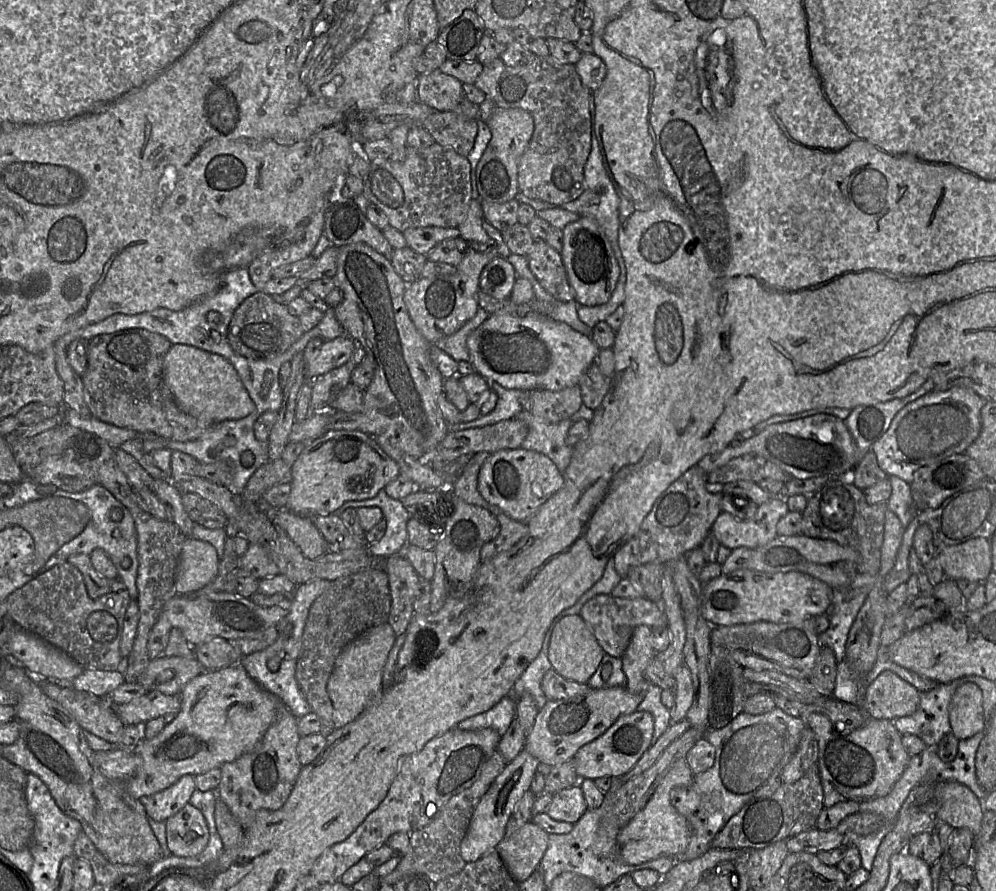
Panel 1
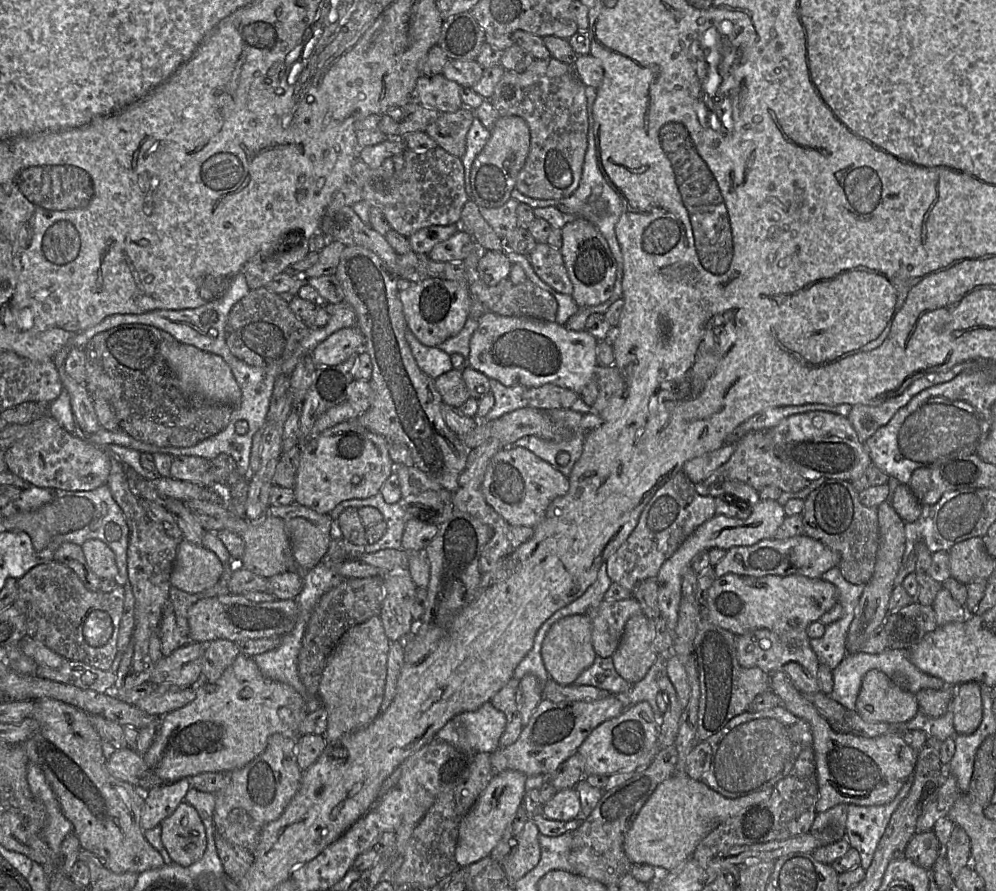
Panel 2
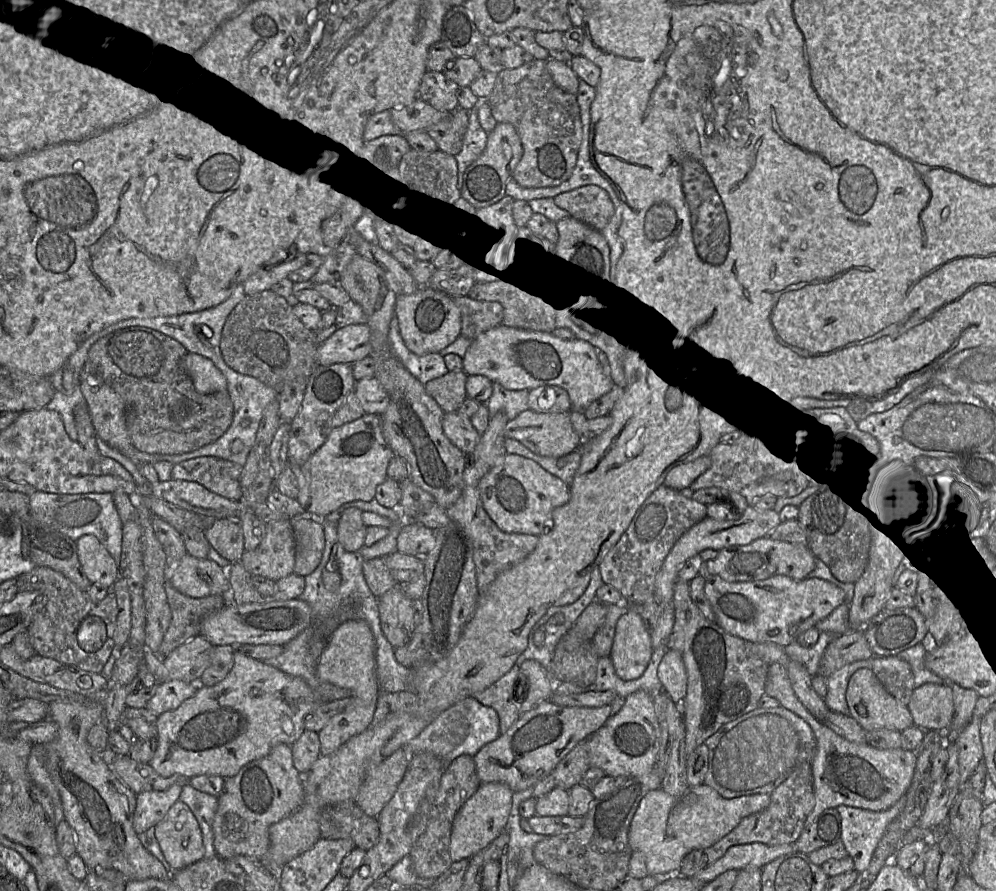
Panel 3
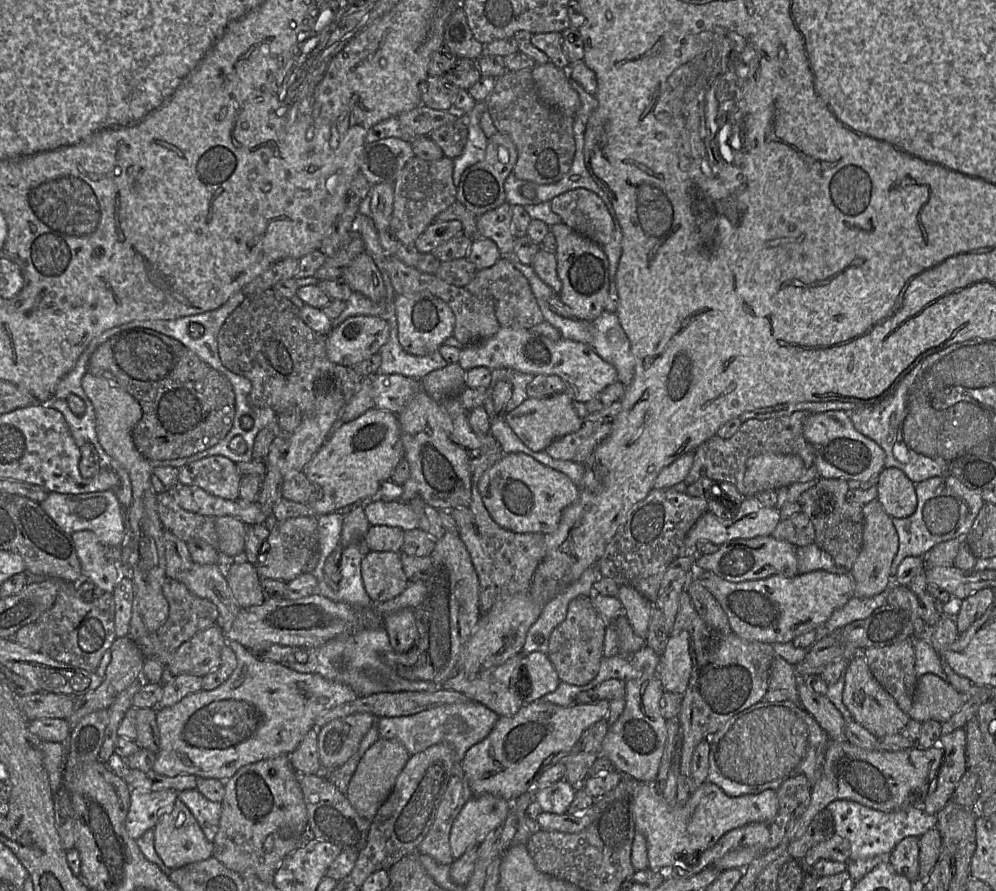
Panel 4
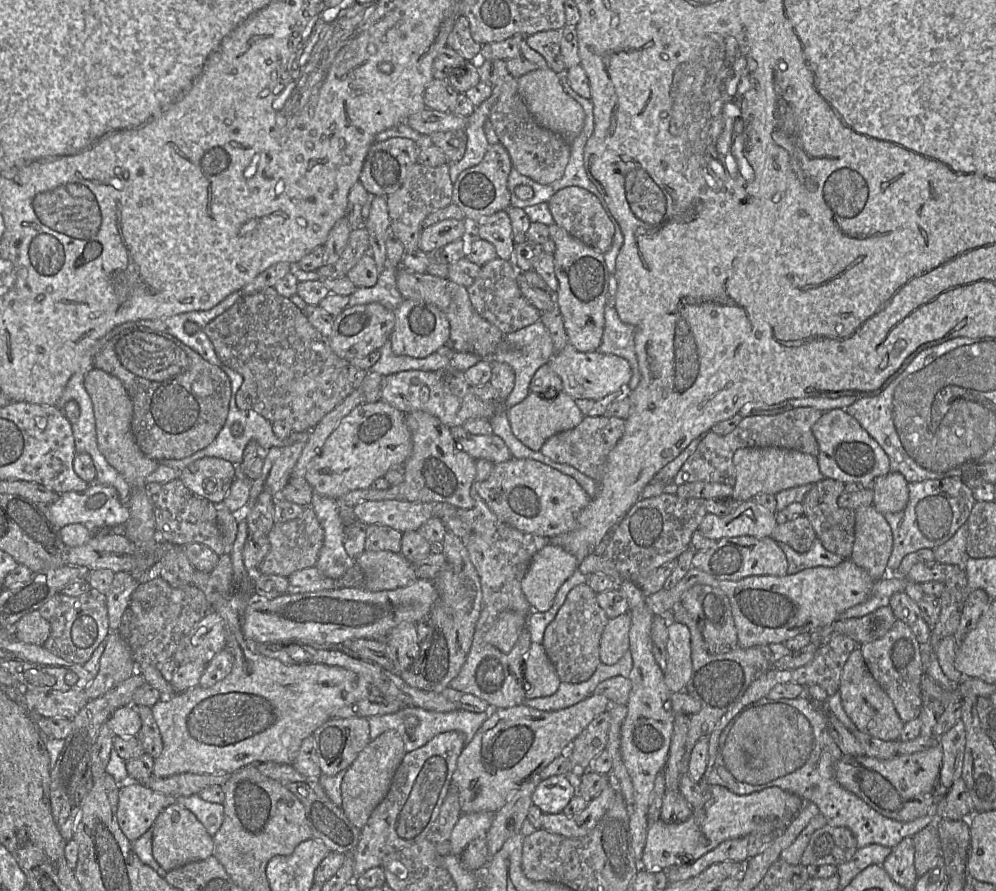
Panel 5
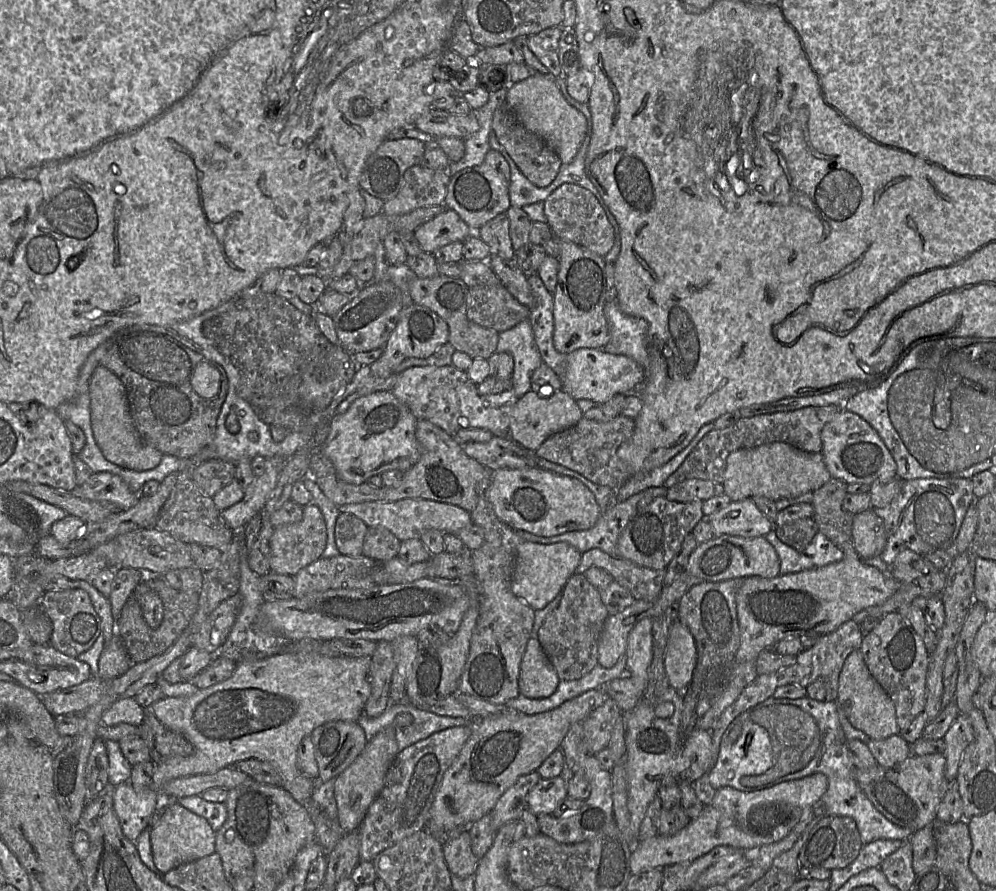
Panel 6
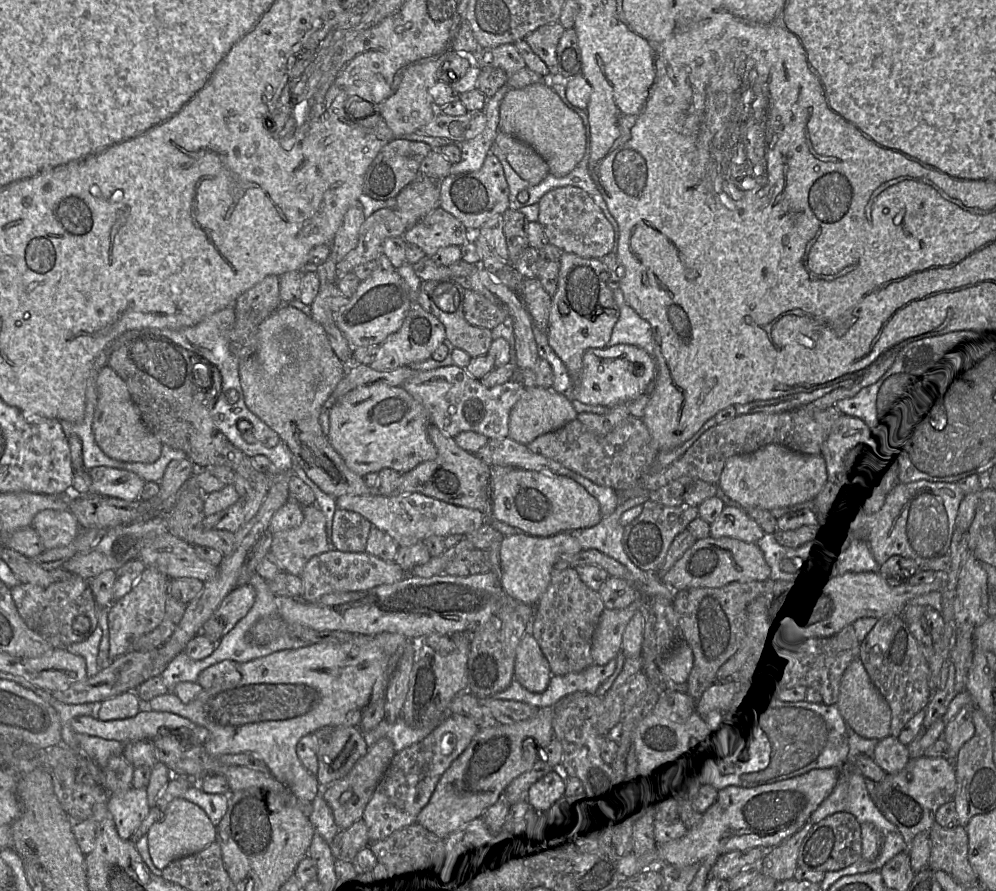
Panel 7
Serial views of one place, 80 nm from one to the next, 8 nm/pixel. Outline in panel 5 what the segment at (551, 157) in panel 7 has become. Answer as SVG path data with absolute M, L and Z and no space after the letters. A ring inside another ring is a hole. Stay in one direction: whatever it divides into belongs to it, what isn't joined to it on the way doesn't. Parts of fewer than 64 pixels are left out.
M537 68L519 77L517 86L530 114L540 126L559 134L570 144L582 132L585 112L582 106L565 92L560 75L552 69Z

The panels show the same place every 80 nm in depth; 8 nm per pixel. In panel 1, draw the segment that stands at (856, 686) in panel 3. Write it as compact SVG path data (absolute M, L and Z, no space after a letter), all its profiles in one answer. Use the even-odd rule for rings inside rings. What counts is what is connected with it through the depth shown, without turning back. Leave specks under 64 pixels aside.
M889 670L882 671L863 689L861 708L868 718L894 721L912 715L920 692Z

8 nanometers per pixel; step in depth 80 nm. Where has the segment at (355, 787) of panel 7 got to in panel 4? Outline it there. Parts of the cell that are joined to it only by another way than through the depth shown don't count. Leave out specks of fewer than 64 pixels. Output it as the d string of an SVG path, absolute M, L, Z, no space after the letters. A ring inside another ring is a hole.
M379 738L362 755L345 792L356 812L365 819L372 820L380 806L390 795L398 775L410 758L405 746L395 739Z

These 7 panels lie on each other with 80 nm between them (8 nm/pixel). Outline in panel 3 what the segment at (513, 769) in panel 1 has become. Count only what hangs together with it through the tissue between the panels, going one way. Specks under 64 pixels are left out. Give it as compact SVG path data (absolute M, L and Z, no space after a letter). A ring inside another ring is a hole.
M489 782L479 786L454 818L450 841L450 855L453 862L470 859L488 847L505 830L512 809L513 795L514 792L504 783Z

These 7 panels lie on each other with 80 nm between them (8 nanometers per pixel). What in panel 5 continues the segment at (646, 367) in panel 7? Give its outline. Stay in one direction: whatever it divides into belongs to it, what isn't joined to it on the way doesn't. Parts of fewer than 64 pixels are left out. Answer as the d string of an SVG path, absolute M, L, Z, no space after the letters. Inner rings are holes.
M569 343L561 352L554 354L547 364L561 378L563 391L574 400L597 401L613 392L627 390L632 378L632 370L626 359L598 351L580 352Z

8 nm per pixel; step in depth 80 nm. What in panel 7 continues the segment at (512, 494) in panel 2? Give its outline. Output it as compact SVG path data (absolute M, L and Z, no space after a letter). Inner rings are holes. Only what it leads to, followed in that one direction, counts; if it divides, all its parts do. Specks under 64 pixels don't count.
M511 469L490 491L492 518L534 537L550 537L597 525L602 514L596 498L566 476Z

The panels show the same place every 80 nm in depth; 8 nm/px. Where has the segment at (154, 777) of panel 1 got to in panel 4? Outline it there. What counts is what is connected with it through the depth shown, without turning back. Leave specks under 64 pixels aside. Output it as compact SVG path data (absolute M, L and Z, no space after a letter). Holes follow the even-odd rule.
M228 639L227 642L236 655L237 665L226 681L215 689L201 689L177 704L157 711L160 747L153 766L156 773L169 777L191 774L226 781L248 764L291 754L315 727L315 719L321 713L358 698L348 685L328 680L319 674L301 673L280 663L257 659L242 644Z

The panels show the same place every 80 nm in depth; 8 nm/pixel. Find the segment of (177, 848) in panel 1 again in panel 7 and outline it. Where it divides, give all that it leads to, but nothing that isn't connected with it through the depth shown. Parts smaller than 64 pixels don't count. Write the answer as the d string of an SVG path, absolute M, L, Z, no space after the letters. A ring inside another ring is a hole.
M184 799L173 800L163 817L147 832L151 860L158 870L163 870L172 861L195 854L216 841L216 827L206 813L197 805Z

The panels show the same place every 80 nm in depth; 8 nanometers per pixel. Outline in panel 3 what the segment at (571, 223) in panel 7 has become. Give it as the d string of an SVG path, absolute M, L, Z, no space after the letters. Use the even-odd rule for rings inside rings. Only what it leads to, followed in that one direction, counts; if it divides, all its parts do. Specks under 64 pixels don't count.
M587 185L554 198L554 204L568 212L568 216L601 231L614 215L608 194L596 185Z

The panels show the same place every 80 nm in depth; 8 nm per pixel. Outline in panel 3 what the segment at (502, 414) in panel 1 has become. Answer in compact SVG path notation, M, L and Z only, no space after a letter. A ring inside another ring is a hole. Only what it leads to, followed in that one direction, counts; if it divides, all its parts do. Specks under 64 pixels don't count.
M493 383L492 394L487 401L490 418L503 412L508 420L515 418L528 407L528 390L507 390L499 383Z

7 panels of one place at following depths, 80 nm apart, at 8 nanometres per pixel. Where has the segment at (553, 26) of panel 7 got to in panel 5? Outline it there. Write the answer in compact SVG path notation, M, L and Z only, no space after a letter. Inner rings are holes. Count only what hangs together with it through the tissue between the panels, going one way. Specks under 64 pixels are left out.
M559 30L540 31L527 37L528 46L544 57L550 69L557 74L565 74L567 68L561 56L560 41Z

